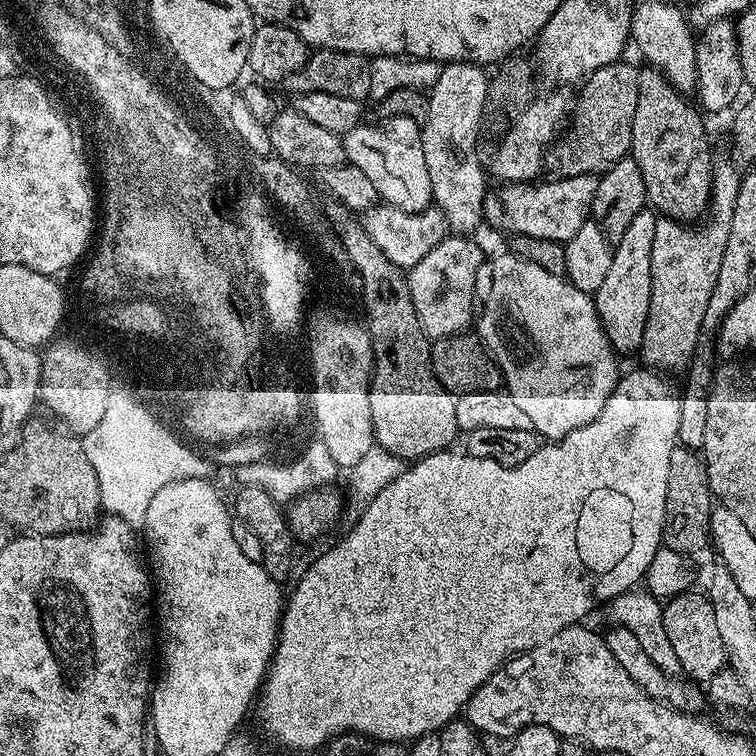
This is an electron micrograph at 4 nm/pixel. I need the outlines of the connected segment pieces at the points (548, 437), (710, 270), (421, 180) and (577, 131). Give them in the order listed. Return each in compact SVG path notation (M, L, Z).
M508 250L503 252L501 256L496 256L493 260L492 257L485 259L476 275L476 295L479 303L481 305L484 303L484 313L481 316L479 313L478 316L478 324L480 320L478 335L484 341L484 347L496 359L496 365L500 367L500 373L504 376L506 390L512 395L514 402L518 402L518 406L529 416L533 428L540 433L545 441L555 442L561 440L566 434L586 426L586 422L594 422L594 418L598 418L598 414L602 414L606 400L610 398L610 394L616 388L618 379L616 359L618 359L618 356L612 347L612 343L608 341L608 335L604 332L600 316L596 312L596 301L589 293L578 290L573 284L568 283L564 276L550 274L549 270L546 270L542 265L536 265L528 259L513 255Z
M717 159L712 170L712 202L706 219L695 226L667 218L656 221L650 310L638 349L638 356L648 363L645 365L649 369L687 369L701 343L702 318L706 318L706 306L710 306L710 294L714 294L714 282L718 282L718 270L722 270L722 254L734 218L741 175L730 161Z
M390 118L375 123L361 122L342 137L345 161L358 166L358 170L370 178L383 203L403 212L426 210L433 199L430 170L426 170L426 154L422 154L421 125L410 118Z
M624 63L602 66L579 85L580 97L574 100L570 112L568 137L555 145L561 177L577 176L579 172L595 173L631 153L634 110L638 107L638 68Z

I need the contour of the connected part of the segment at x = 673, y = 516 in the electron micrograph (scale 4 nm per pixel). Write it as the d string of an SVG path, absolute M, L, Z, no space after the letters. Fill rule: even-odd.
M678 446L670 454L670 478L666 478L666 514L664 515L664 539L663 547L670 550L678 550L678 554L686 554L695 557L704 547L709 547L712 539L712 509L714 497L708 478L706 466L699 451Z

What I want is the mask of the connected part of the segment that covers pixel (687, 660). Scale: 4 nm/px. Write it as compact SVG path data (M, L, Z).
M693 590L678 594L663 605L666 638L674 646L680 672L696 682L711 682L719 672L725 671L728 652L722 646L722 637L714 619L714 606L703 591Z

